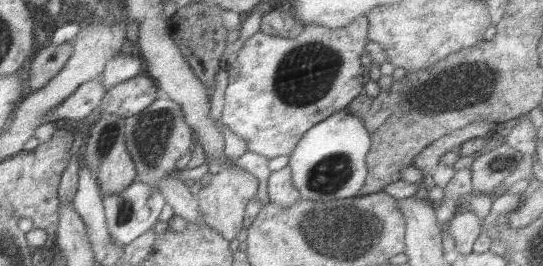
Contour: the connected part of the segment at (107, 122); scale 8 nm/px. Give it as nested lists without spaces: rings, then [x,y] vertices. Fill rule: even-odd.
[[[102,115],[102,119],[92,129],[84,157],[86,165],[96,175],[98,185],[102,187],[102,191],[106,191],[104,195],[120,195],[138,181],[138,165],[134,163],[134,155],[130,155],[130,149],[126,145],[126,119],[120,115]]]

